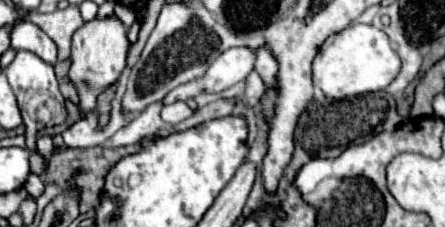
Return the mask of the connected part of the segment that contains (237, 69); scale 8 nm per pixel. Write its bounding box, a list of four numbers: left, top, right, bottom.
[163,47,255,103]

